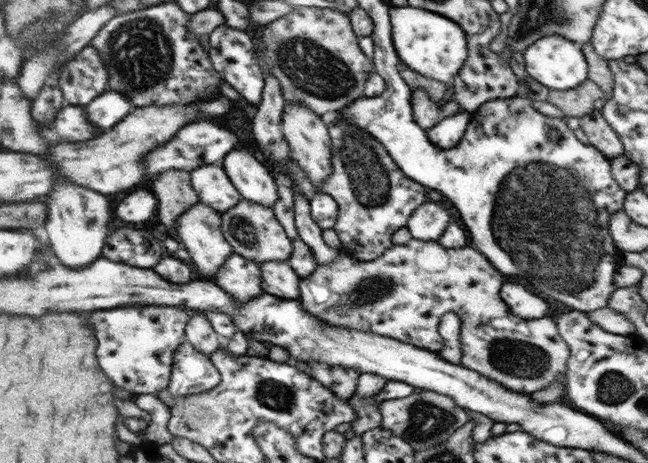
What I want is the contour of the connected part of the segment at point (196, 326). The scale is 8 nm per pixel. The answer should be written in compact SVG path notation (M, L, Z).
M204 313L194 315L186 323L185 337L186 341L188 341L196 351L200 351L208 356L218 351L224 342L219 334L212 328L212 325Z

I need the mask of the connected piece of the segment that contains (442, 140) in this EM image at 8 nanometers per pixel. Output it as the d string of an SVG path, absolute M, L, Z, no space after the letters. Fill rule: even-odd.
M464 110L444 117L436 126L427 130L430 142L441 147L442 150L456 146L468 126L470 117L471 113Z

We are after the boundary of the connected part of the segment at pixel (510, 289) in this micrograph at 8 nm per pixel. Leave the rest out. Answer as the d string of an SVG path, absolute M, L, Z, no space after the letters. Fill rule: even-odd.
M504 282L500 290L500 297L509 306L509 311L514 316L519 316L526 320L542 318L548 312L548 304L542 298L534 296L532 292L528 292L520 284L512 286L510 282Z

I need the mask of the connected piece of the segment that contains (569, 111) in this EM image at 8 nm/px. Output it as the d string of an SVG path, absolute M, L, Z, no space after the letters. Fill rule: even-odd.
M587 78L576 88L570 90L549 89L547 101L550 102L550 104L554 104L558 110L561 110L563 116L574 116L574 118L580 118L585 114L590 114L593 111L594 101L597 98L604 98L604 96L606 96L606 92L604 92L594 81Z

